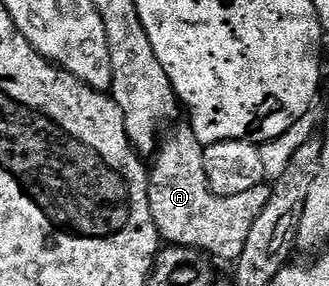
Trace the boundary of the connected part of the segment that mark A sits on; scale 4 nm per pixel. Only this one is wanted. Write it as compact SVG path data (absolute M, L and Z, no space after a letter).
M181 122L169 131L164 133L152 157L153 168L151 164L148 169L149 205L158 237L169 246L195 248L206 257L218 256L221 260L235 262L239 254L243 254L243 246L247 246L255 218L263 214L263 206L267 206L271 198L270 185L264 182L234 196L217 195L206 183L206 149L199 138L195 138L193 129Z

